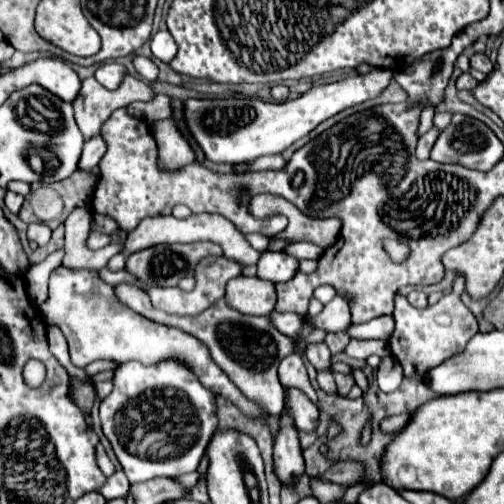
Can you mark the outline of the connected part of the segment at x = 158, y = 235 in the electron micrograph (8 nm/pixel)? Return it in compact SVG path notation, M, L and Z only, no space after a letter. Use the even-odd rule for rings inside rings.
M210 213L190 215L188 219L182 219L182 221L176 219L174 215L166 215L166 217L158 215L158 217L144 219L134 231L128 233L124 253L130 255L130 253L136 253L136 251L160 245L160 243L194 243L194 241L214 241L214 243L222 245L224 257L234 259L234 261L238 261L242 265L256 265L260 255L262 255L260 251L256 251L256 249L252 249L248 245L244 235L240 231L236 231L236 227L228 219L224 219L222 215L210 215Z

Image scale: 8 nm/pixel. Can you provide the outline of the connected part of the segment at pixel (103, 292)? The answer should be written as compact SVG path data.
M64 265L56 267L50 275L48 301L40 307L40 313L48 325L56 325L64 333L70 349L70 359L76 367L86 367L96 359L114 359L114 361L136 359L144 365L152 365L162 359L176 357L194 369L204 387L236 403L242 409L242 413L250 417L264 415L260 407L244 399L242 391L224 375L224 371L220 371L220 367L216 367L216 363L212 363L208 347L204 347L196 337L176 327L154 323L134 313L130 307L124 307L124 303L116 299L114 287L104 283L98 271L66 269Z

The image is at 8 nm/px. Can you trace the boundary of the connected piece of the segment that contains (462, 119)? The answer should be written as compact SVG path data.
M458 113L458 115L452 115L450 125L438 135L438 139L432 147L430 159L440 161L440 163L460 163L460 165L464 165L468 169L476 169L476 171L488 171L502 159L502 143L492 133L492 129L488 129L482 121L476 121L472 117Z

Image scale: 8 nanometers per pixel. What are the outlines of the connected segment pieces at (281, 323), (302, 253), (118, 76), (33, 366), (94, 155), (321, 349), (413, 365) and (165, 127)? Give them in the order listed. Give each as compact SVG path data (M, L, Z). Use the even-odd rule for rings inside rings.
M272 311L268 317L272 319L272 323L276 323L276 327L280 327L280 331L284 331L284 335L292 335L292 337L296 337L304 325L304 317L294 315L294 313Z
M298 241L296 245L286 247L286 251L296 255L298 259L320 259L320 255L324 253L322 247L316 247L314 243L306 243L306 241Z
M104 63L96 69L94 77L105 88L114 90L118 88L126 73L127 69L118 63Z
M30 360L23 369L23 376L26 384L32 388L40 387L46 375L44 365L38 360Z
M94 135L92 139L88 139L84 143L84 151L82 151L82 159L80 159L80 169L96 167L104 153L106 153L106 143L104 143L102 135Z
M314 345L306 349L308 361L314 365L316 371L328 371L330 369L330 351L326 345Z
M457 273L453 284L452 293L444 295L434 307L424 307L422 311L412 307L406 297L396 294L396 329L390 337L390 351L394 359L402 365L404 375L414 373L422 377L436 365L444 363L452 355L460 353L466 343L478 333L478 323L476 317L470 313L470 309L462 303L460 294L465 291L465 279L462 273Z
M174 119L154 121L154 137L158 143L158 163L162 169L174 171L196 159L190 143L184 139Z

